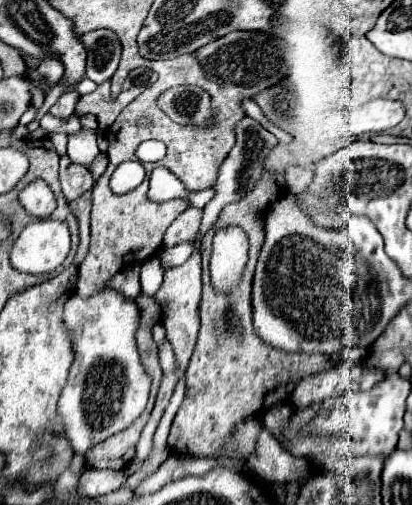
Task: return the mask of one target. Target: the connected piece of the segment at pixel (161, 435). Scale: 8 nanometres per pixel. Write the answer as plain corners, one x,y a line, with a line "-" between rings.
181,378
179,384
177,384
177,388
175,388
175,392
173,392
173,398
171,398
171,402
169,402
169,406
167,406
161,422
159,422
159,428
157,428
157,432
155,432
155,436
153,436
153,450
151,450
149,458
143,462
143,466
141,466
135,474
131,474
131,476
125,480
125,486
135,488
143,478
147,478
149,474
153,474
153,472
169,458
169,446
167,446
169,426
171,426
171,422
173,422
175,412
179,410
181,402
183,402
183,392
185,392
185,388
183,388
183,378

